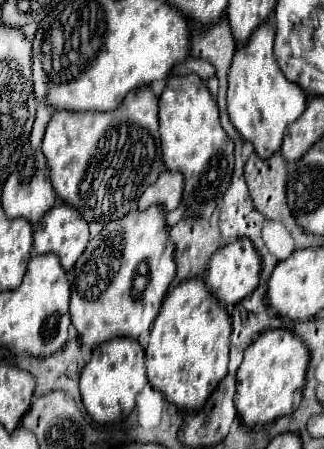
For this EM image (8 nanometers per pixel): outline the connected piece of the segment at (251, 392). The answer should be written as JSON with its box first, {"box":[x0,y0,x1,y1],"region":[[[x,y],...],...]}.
{"box":[234,329,308,427],"region":[[[288,329],[264,331],[244,353],[244,361],[236,373],[236,395],[234,405],[244,425],[256,427],[266,425],[282,415],[292,413],[302,399],[306,383],[308,349],[304,341]]]}

